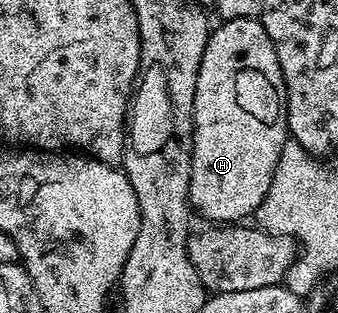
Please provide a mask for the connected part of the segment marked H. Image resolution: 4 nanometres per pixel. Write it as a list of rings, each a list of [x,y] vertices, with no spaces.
[[[259,18],[226,19],[221,27],[211,32],[202,53],[202,65],[198,69],[196,96],[192,110],[192,172],[189,197],[198,216],[205,215],[216,225],[232,225],[255,216],[258,205],[266,197],[272,184],[274,169],[282,153],[282,145],[288,142],[288,98],[284,88],[282,69],[278,65],[278,53],[260,24]]]

